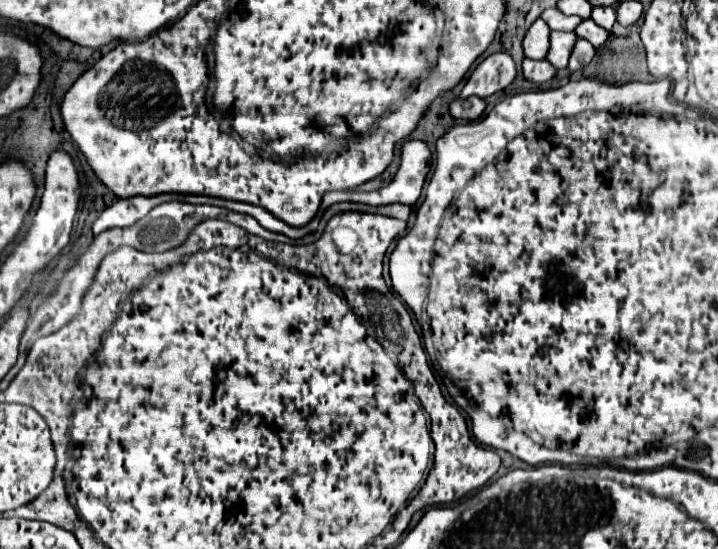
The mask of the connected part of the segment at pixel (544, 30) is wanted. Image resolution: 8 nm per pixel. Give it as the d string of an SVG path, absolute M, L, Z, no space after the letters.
M542 19L532 23L522 41L524 55L528 59L544 59L548 51L548 35L550 35L550 29Z

